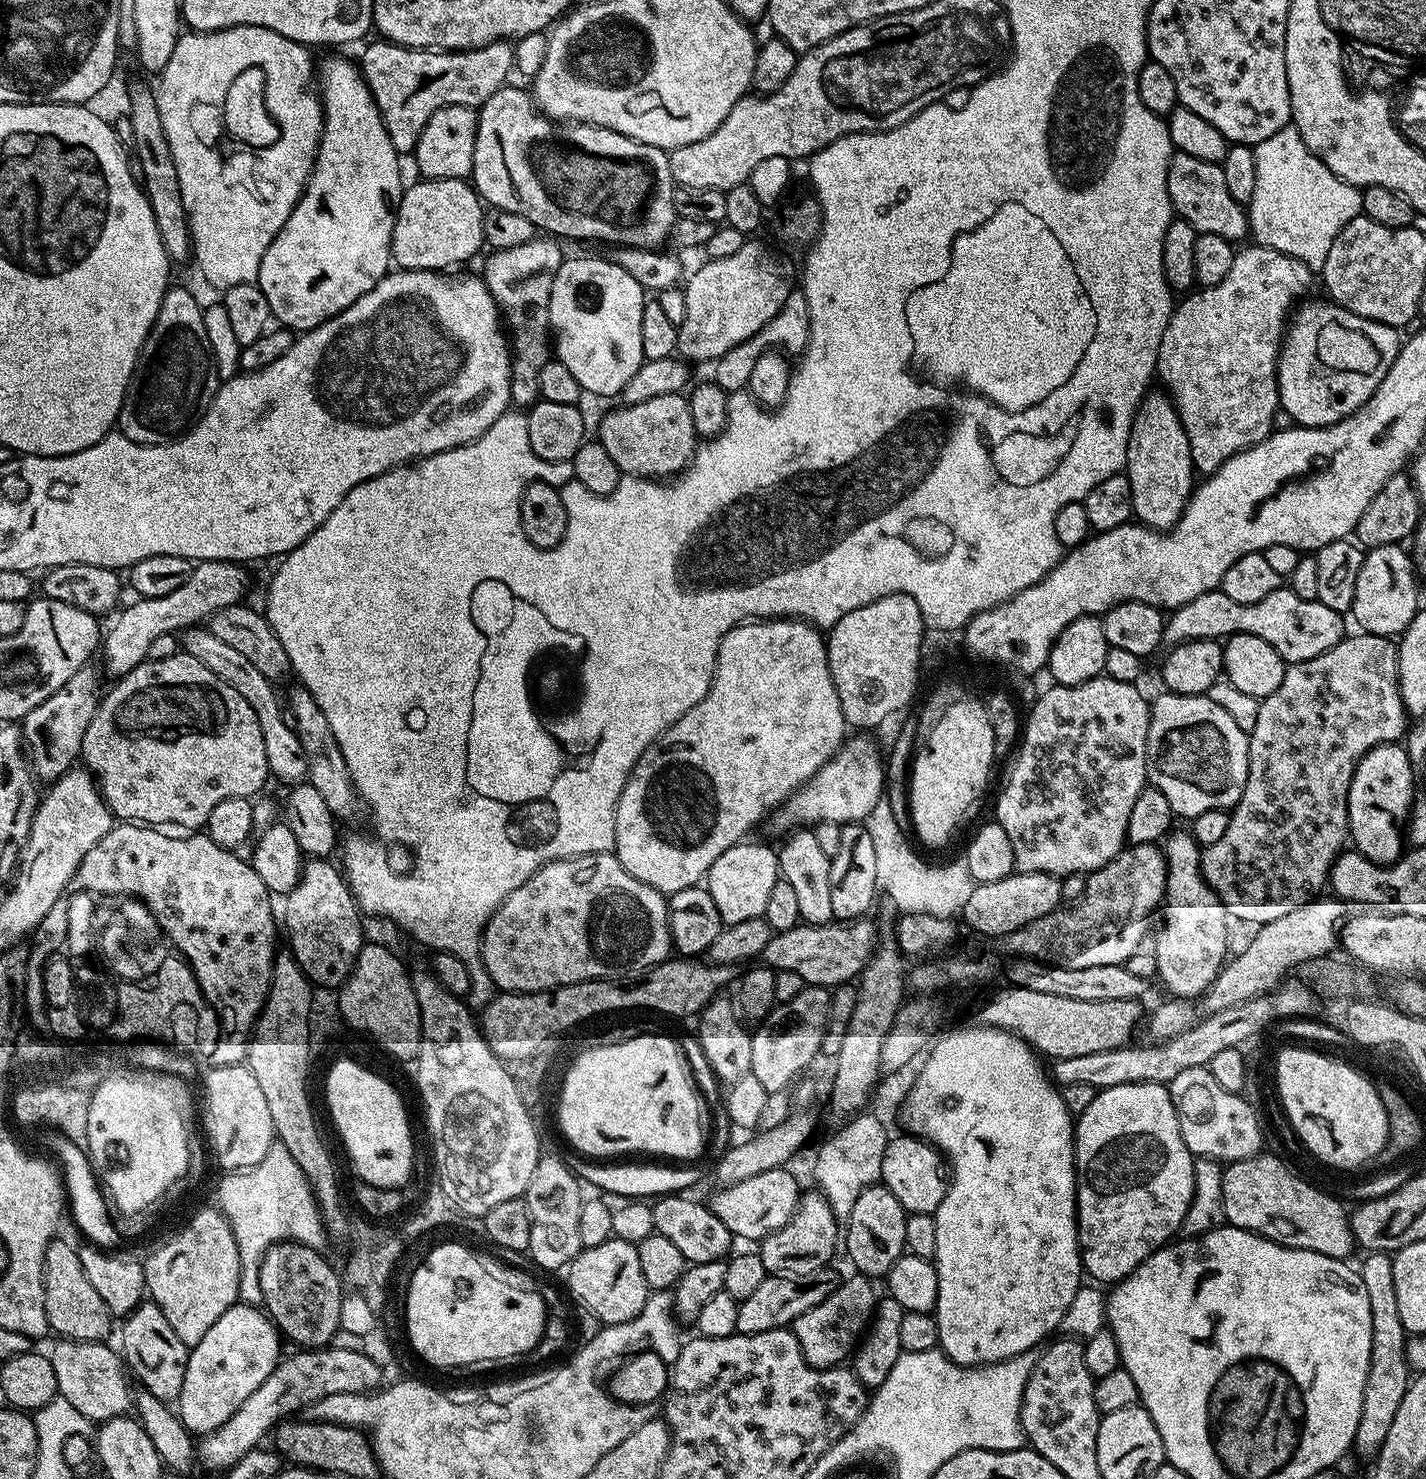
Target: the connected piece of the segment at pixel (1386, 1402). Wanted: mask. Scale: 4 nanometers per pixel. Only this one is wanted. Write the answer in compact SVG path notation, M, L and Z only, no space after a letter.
M1368 1252L1365 1260L1358 1264L1362 1286L1366 1286L1366 1298L1370 1301L1370 1330L1372 1349L1370 1350L1370 1370L1366 1374L1366 1390L1362 1398L1362 1418L1358 1418L1355 1451L1368 1458L1375 1457L1386 1433L1398 1414L1398 1406L1406 1394L1410 1383L1410 1369L1406 1358L1406 1346L1410 1334L1402 1326L1398 1315L1398 1297L1394 1291L1394 1266L1392 1256L1386 1252Z

